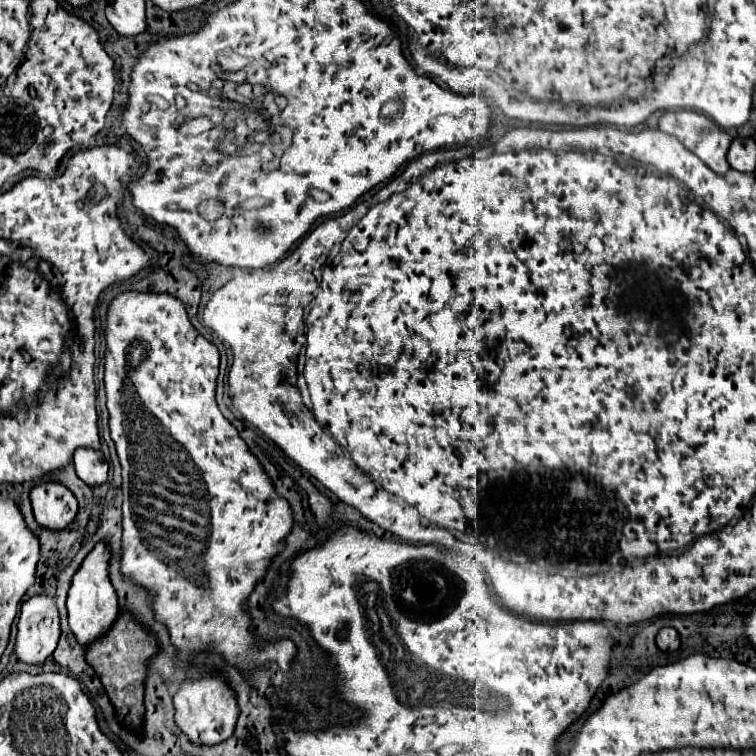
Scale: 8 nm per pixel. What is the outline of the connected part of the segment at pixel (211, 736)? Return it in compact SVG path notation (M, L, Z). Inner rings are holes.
M206 677L202 681L194 679L184 681L174 695L174 707L176 707L176 725L190 739L190 743L198 747L214 747L230 739L240 711L234 693L226 687L226 683L220 677Z

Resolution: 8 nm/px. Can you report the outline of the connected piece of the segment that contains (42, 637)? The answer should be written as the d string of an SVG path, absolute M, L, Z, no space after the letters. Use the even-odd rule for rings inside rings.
M36 595L22 603L14 655L26 665L44 665L60 639L60 619L52 597Z

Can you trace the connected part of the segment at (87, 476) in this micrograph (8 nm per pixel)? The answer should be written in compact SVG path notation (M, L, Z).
M76 449L74 467L76 467L76 475L90 487L102 485L108 479L108 465L102 457L102 451Z

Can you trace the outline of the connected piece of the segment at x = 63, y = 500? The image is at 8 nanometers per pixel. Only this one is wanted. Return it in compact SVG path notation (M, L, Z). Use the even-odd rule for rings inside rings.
M60 483L36 485L30 493L30 499L36 523L50 531L66 529L78 513L76 497Z

